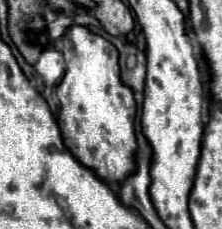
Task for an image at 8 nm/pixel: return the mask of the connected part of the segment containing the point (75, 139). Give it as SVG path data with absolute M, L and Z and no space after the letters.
M74 25L56 41L56 47L64 53L66 73L58 85L60 117L58 125L66 147L86 167L94 169L100 179L116 181L130 171L130 155L134 155L134 95L120 81L118 51L100 35L90 33L86 27Z

